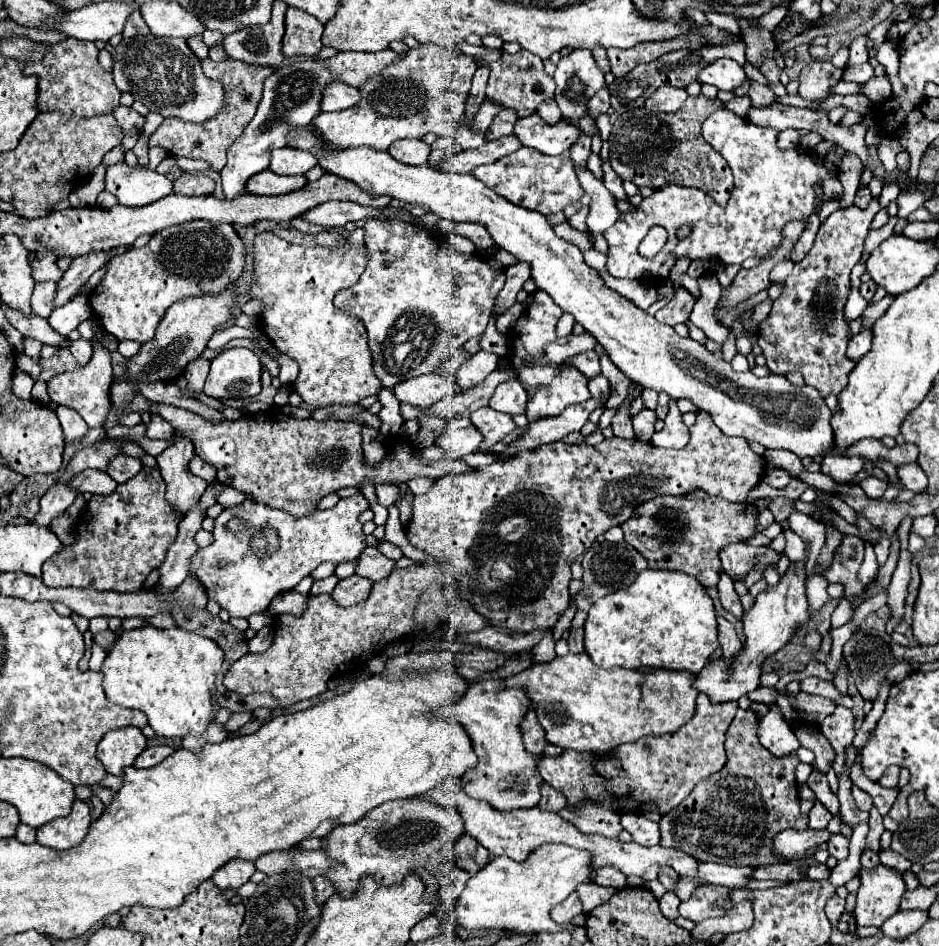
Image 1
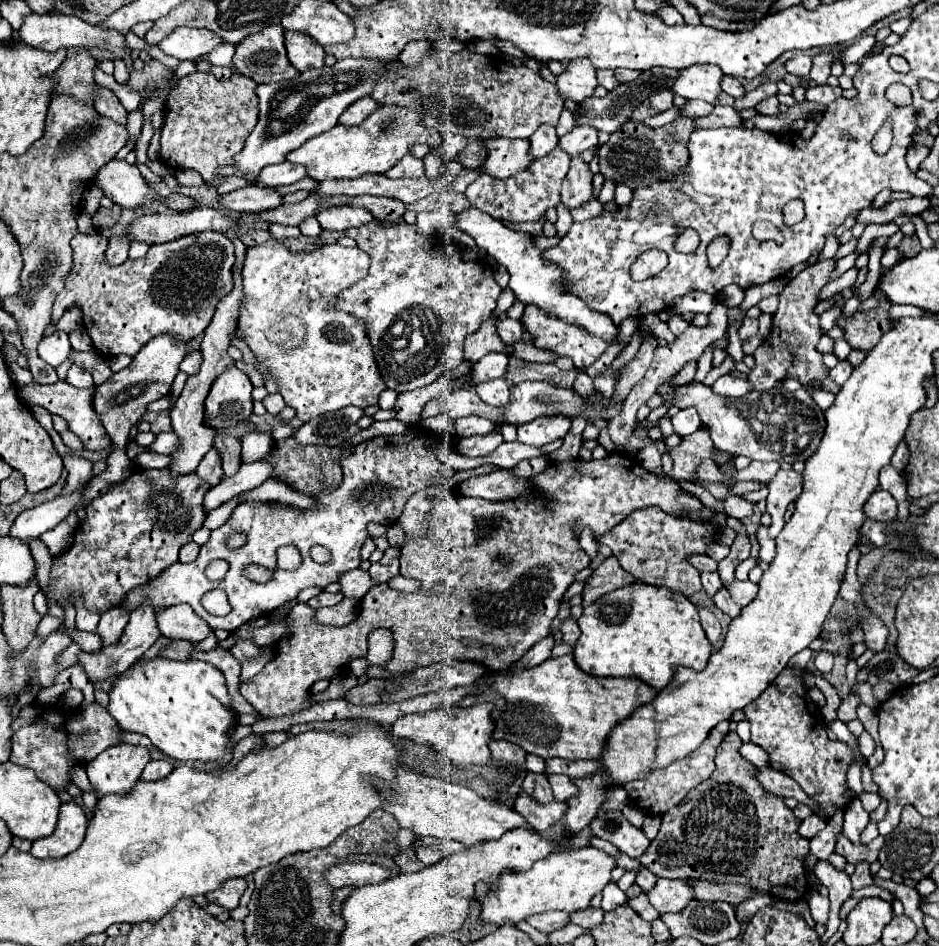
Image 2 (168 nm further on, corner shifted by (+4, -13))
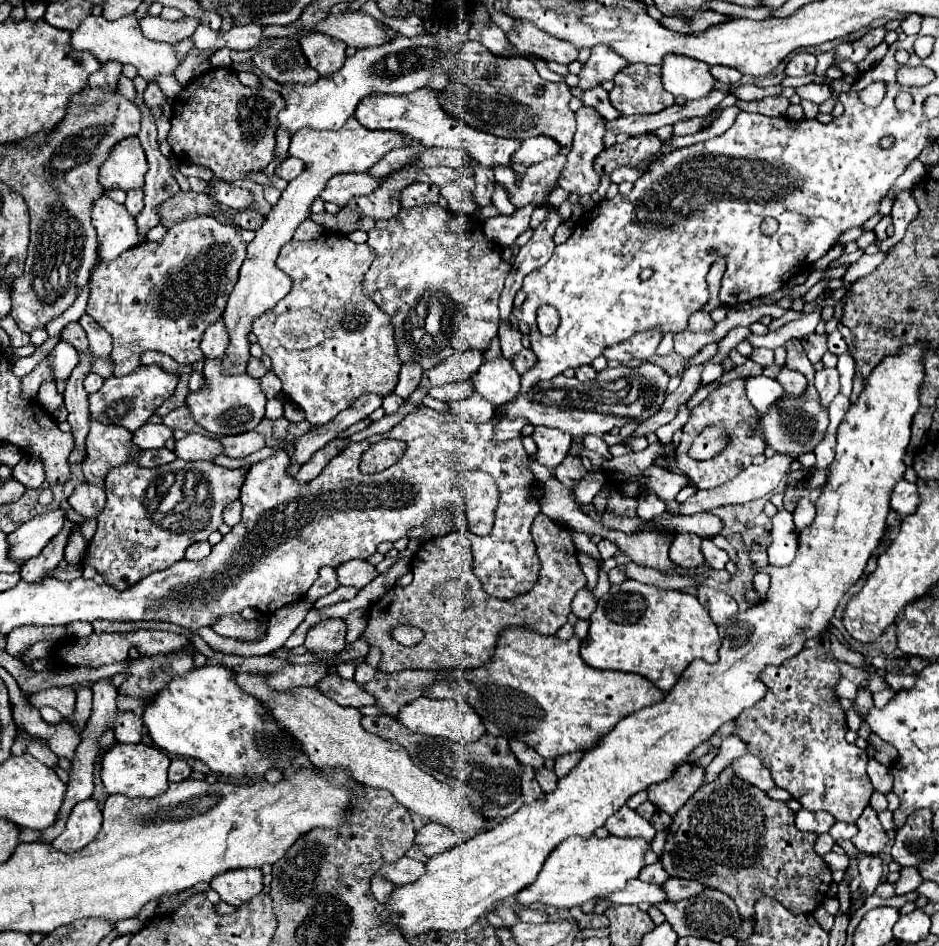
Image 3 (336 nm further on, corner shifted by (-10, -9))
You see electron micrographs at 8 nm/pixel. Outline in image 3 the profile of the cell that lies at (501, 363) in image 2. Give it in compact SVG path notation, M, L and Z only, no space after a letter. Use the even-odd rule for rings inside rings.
M500 321L500 327L498 327L498 335L500 335L500 347L502 347L502 357L504 359L508 359L508 361L512 361L524 347L522 347L522 343L520 343L520 337L522 337L522 333L518 331L518 327L516 325L508 325L506 321L502 323Z

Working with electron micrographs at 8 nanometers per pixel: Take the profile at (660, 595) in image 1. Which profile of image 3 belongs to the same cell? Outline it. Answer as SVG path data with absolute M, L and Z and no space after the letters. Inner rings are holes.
M626 579L622 585L612 585L598 601L580 657L594 669L638 673L668 693L694 659L716 663L720 643L708 609L694 595Z

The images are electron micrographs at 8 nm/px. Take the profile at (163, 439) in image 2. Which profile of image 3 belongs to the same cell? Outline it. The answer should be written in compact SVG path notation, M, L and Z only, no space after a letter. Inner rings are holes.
M188 433L184 439L176 441L174 453L176 453L176 457L186 459L186 461L188 459L190 461L196 461L196 459L212 461L212 457L222 453L222 445L218 439L210 439L210 437L198 435L198 433Z

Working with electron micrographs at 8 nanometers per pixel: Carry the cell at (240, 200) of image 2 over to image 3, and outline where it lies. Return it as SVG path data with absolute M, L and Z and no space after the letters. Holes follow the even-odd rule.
M212 181L212 187L216 191L216 201L224 203L236 211L244 211L246 207L250 207L254 203L254 197L248 189L234 187L226 181Z

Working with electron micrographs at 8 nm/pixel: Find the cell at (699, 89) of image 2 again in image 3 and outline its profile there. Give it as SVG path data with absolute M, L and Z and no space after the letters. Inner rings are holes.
M666 55L662 63L664 89L674 97L702 99L712 93L716 79L710 73L708 63L688 59L684 55Z

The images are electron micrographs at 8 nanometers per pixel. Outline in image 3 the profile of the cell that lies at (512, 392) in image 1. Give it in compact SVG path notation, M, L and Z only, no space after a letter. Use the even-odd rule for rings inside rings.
M502 357L484 361L482 367L472 375L472 383L474 389L496 407L510 403L520 391L518 371L512 367L510 361Z

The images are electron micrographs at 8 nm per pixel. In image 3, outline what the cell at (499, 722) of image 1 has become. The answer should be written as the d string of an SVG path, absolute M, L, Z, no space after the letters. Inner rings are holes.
M420 697L414 703L404 705L396 719L414 733L424 733L424 735L432 735L432 737L446 737L454 743L474 743L476 739L480 739L486 733L486 727L482 723L480 715L476 715L476 711L470 705L460 703L460 701L436 701L436 699Z

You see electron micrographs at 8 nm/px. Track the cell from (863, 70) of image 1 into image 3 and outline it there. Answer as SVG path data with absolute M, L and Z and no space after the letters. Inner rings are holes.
M808 83L808 85L798 87L796 93L798 93L802 99L808 99L808 101L818 103L818 105L834 97L834 91L832 91L832 87L830 87L828 83L822 83L822 85L820 85L820 83Z

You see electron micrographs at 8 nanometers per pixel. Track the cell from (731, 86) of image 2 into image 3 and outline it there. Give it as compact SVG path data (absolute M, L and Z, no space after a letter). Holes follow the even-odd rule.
M722 65L712 67L712 75L714 75L720 83L724 83L724 85L728 85L728 87L738 85L740 79L742 79L740 71L736 71L736 69L732 69L732 67L722 67Z

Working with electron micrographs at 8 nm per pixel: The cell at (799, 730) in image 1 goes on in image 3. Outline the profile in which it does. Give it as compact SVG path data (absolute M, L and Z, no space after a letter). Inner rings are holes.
M824 647L802 649L796 657L788 659L780 667L766 667L760 675L768 685L768 693L748 711L742 711L736 723L740 725L738 735L750 745L750 753L760 757L762 763L770 769L778 787L786 789L794 799L798 799L808 811L826 811L836 817L836 821L856 823L864 807L870 801L874 791L872 781L866 773L868 753L856 743L844 739L846 733L846 715L834 695L834 685L840 679L836 661L826 655Z

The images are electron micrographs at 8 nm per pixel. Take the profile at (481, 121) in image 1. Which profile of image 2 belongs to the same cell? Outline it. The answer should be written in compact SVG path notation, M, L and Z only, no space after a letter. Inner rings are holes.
M452 135L452 137L448 137L446 141L442 141L442 145L436 147L436 151L438 151L438 155L448 163L448 161L452 161L454 155L458 155L466 145L468 145L468 139L466 139L466 137Z

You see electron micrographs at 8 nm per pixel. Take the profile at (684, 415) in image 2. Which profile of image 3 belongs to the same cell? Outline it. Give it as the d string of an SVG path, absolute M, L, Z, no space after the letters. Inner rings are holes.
M758 375L746 379L746 395L758 413L766 413L768 407L784 395L784 391L776 379Z

